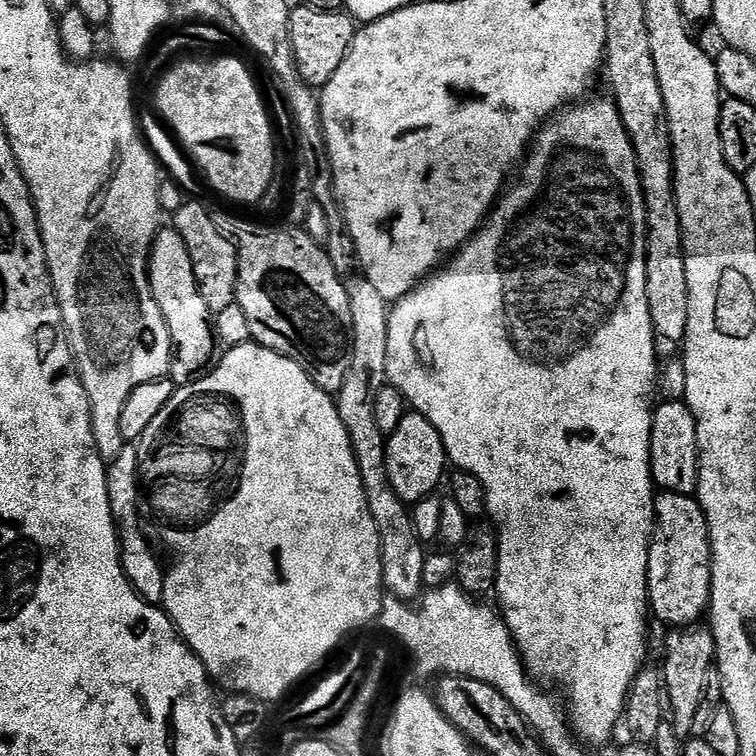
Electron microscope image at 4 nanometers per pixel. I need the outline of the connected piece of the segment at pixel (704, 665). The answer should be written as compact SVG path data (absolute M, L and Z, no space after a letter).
M700 627L672 628L664 640L664 664L662 663L664 694L667 707L670 709L670 722L682 738L692 736L694 718L704 696L705 673L716 658L716 643L712 637L711 627Z

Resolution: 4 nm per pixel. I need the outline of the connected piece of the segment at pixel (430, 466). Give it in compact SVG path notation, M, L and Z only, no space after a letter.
M415 410L409 411L402 422L398 422L398 430L387 433L386 474L390 474L390 486L394 486L398 498L402 498L409 506L437 491L436 487L444 476L444 464L448 463L438 430L434 430L430 421Z

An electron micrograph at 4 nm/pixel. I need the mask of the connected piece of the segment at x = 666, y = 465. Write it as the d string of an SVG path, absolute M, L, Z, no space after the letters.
M664 400L655 405L652 414L652 482L657 489L693 495L700 476L700 451L696 448L696 419L681 400Z

